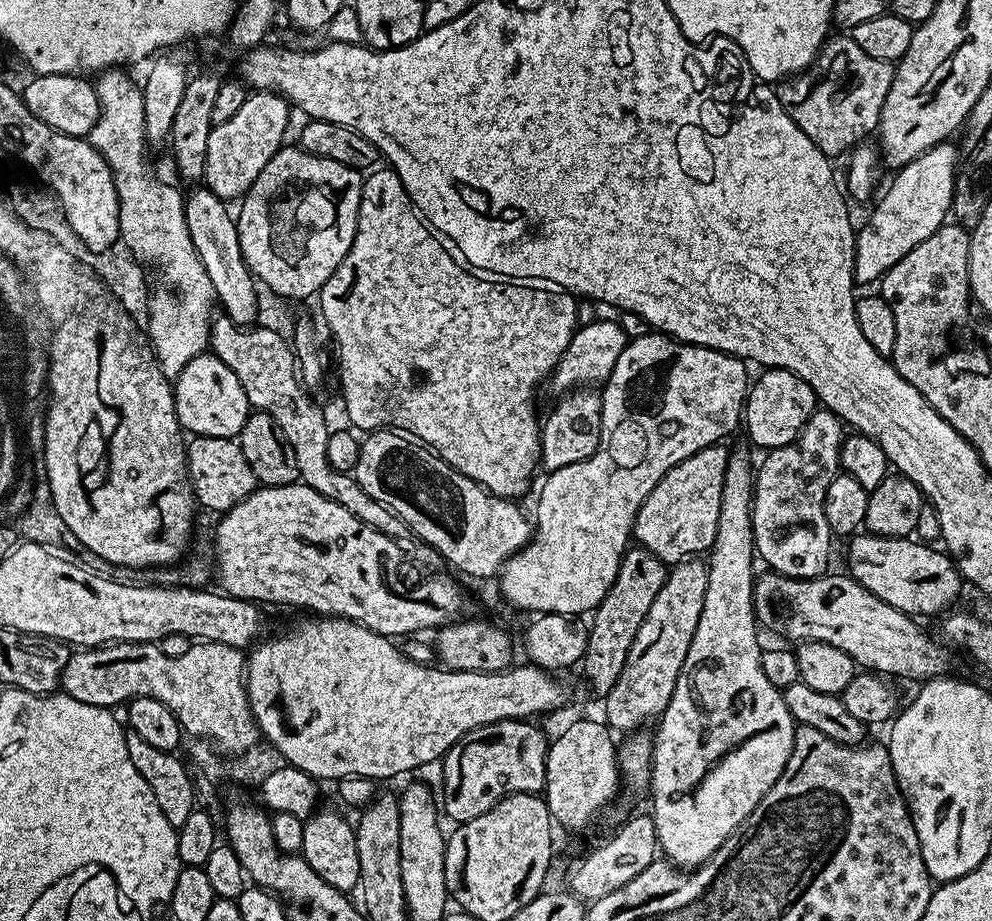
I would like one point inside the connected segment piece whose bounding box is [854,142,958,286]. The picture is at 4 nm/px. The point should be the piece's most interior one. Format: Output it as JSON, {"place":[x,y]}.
{"place":[919,201]}

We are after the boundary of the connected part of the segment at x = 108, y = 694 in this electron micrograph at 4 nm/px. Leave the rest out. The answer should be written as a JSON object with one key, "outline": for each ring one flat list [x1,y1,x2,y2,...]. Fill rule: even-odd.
{"outline":[[211,642,193,643,186,654,170,658,162,654,159,643,106,644,99,648,80,648,69,655,66,670,60,675,63,695,78,698,78,702,93,704,99,708,115,709,115,704,127,705,136,696,158,698,178,718,181,729,189,737,200,737,221,753,241,754,255,749,258,743,256,719,252,717,246,683,246,656,241,649]]}

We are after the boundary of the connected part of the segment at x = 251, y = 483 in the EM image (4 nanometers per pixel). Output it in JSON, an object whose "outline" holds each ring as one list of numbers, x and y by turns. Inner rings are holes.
{"outline":[[193,435,186,444,188,457,188,482,192,485,195,503,201,509,209,508,215,514,223,514,256,491,258,481,246,454,242,454,239,443,232,438]]}

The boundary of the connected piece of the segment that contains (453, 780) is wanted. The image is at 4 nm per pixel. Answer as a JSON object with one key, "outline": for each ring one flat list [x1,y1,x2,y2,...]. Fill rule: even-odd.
{"outline":[[527,719,503,720,487,724,481,728,475,728,466,733,442,758,444,764,444,804,442,800,442,812,445,817,456,820,457,825,470,822,478,818,478,814,486,814,504,796,513,796,516,792,544,791,544,779,546,778,546,758,548,757,549,737,544,737,540,728,535,728,535,723]]}

